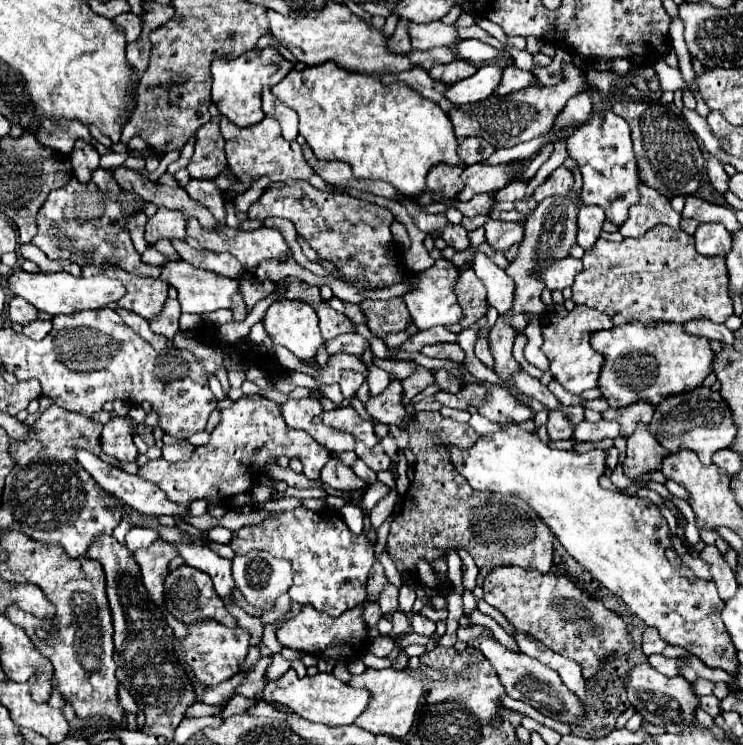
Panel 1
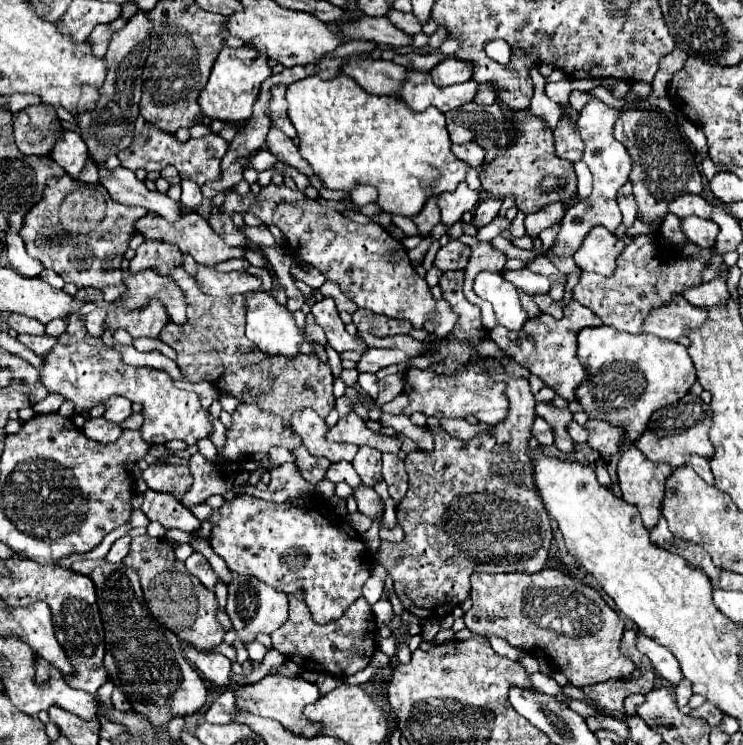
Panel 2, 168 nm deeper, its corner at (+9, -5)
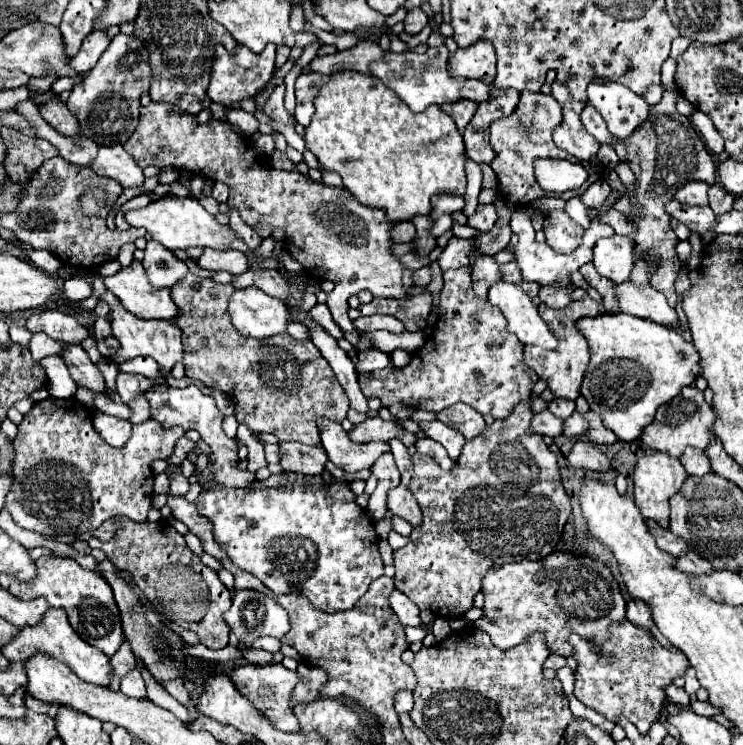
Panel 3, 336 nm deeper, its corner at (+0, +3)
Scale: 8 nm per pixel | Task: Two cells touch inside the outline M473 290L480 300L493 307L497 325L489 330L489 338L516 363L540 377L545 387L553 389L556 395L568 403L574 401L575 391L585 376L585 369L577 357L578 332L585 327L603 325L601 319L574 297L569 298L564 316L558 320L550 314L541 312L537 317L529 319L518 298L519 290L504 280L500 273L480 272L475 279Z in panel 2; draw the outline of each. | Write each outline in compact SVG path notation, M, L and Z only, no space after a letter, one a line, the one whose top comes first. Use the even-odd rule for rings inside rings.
M480 272L475 279L473 290L480 300L491 304L497 324L514 332L524 328L529 318L518 298L519 290L504 280L502 274Z
M570 297L564 316L560 319L540 312L537 317L526 320L524 328L517 332L506 330L503 325L495 325L489 330L489 338L516 363L540 377L545 387L553 389L556 395L570 403L574 401L575 391L585 376L585 369L577 357L578 332L585 327L601 325L603 325L601 319L593 311L579 303L576 298Z

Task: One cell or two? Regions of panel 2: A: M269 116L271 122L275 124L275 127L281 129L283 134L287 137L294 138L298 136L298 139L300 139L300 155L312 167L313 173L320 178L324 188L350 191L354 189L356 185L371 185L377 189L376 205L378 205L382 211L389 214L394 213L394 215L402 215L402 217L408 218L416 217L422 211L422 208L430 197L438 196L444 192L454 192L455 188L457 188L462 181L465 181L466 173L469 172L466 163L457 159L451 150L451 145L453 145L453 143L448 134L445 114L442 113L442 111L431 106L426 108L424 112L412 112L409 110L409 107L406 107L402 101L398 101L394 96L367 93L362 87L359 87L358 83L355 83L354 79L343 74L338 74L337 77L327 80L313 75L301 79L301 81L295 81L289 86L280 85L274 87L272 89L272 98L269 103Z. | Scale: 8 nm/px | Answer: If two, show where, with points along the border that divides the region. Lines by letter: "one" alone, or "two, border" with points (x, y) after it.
A: two, border (287, 86), (285, 91), (285, 99), (288, 105), (287, 115), (297, 135)

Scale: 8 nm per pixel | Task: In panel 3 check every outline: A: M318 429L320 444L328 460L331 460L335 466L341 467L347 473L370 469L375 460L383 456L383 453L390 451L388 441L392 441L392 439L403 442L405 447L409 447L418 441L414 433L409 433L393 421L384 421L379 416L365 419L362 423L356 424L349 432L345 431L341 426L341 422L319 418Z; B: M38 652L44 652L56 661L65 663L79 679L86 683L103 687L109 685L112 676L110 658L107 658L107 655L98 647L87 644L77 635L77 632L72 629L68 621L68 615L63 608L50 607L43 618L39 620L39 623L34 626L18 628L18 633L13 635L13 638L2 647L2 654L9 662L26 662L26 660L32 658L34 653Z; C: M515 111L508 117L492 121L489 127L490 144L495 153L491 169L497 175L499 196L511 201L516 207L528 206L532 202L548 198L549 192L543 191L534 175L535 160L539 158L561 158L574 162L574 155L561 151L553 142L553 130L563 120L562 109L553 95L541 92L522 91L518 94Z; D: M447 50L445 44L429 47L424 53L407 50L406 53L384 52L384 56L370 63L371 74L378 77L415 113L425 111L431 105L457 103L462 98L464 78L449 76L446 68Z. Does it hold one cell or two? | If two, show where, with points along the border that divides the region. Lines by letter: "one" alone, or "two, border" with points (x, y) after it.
A: two, border (348, 432), (348, 436), (355, 442), (387, 442)
B: one
C: one
D: one

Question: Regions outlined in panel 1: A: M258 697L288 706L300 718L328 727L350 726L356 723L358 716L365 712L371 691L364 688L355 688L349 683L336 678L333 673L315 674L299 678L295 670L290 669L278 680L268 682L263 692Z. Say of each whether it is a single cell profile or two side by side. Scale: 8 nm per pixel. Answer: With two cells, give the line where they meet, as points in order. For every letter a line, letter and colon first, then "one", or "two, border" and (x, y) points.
A: one

